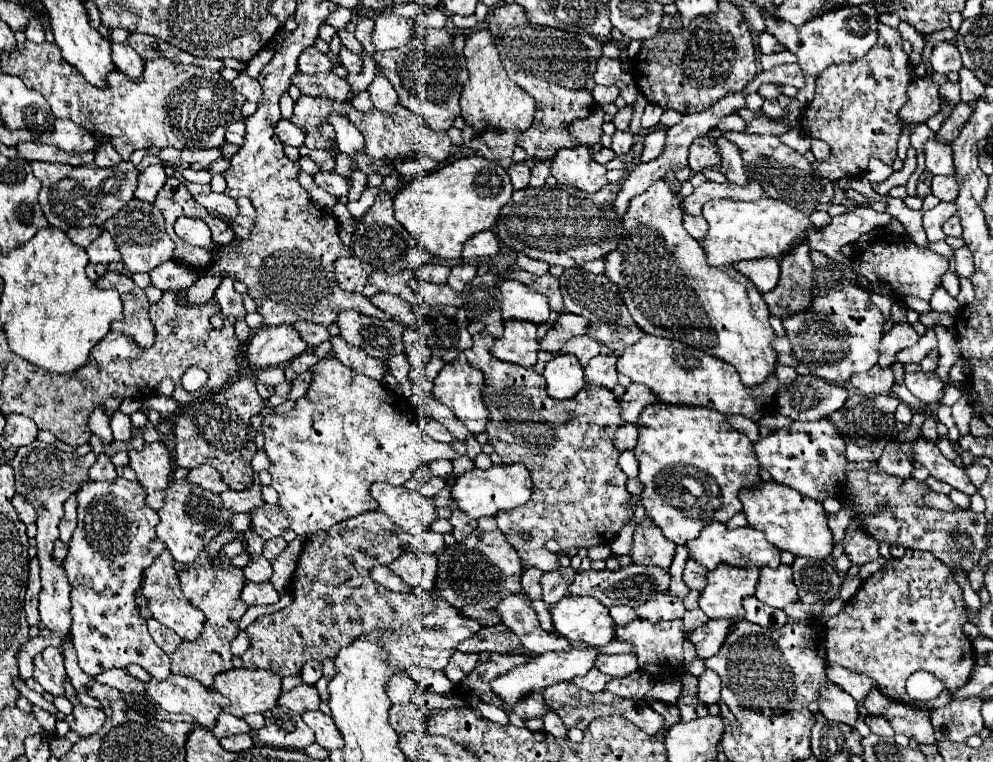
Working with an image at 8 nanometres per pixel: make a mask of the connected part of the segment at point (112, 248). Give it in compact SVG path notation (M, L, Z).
M106 230L100 234L100 238L96 238L86 248L86 254L88 254L90 262L94 262L94 264L110 264L110 262L118 262L120 260L120 250L112 242L112 238L110 238L110 234Z

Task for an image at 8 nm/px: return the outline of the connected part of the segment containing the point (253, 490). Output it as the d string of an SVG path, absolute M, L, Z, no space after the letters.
M254 474L254 482L246 490L240 490L240 492L228 490L228 492L222 492L220 496L222 496L222 502L228 502L226 508L232 508L236 514L264 506L258 474Z

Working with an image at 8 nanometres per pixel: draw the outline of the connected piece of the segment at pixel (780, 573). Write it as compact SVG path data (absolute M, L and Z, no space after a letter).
M780 564L778 568L762 568L754 596L774 608L784 608L786 604L798 600L792 580L792 568L786 564Z

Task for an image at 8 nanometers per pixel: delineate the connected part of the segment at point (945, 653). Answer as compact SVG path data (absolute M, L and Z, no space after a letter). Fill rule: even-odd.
M906 550L904 558L890 558L886 566L866 578L860 590L846 602L846 606L826 622L826 652L828 660L836 662L856 674L870 676L878 690L892 702L904 702L914 706L914 700L906 694L904 682L912 672L928 670L946 682L944 694L938 696L934 706L944 706L950 702L952 690L968 682L972 668L976 666L976 652L968 636L964 636L962 626L968 620L964 598L960 586L954 582L952 572L934 554L922 550Z

